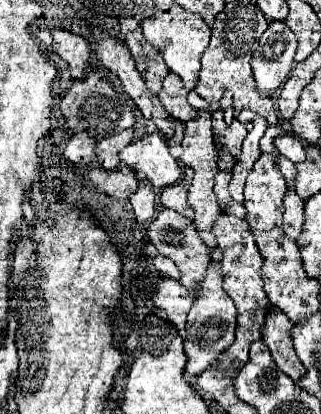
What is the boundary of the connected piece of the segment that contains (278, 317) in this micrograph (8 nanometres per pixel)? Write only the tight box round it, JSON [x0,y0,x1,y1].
[263,310,305,382]

